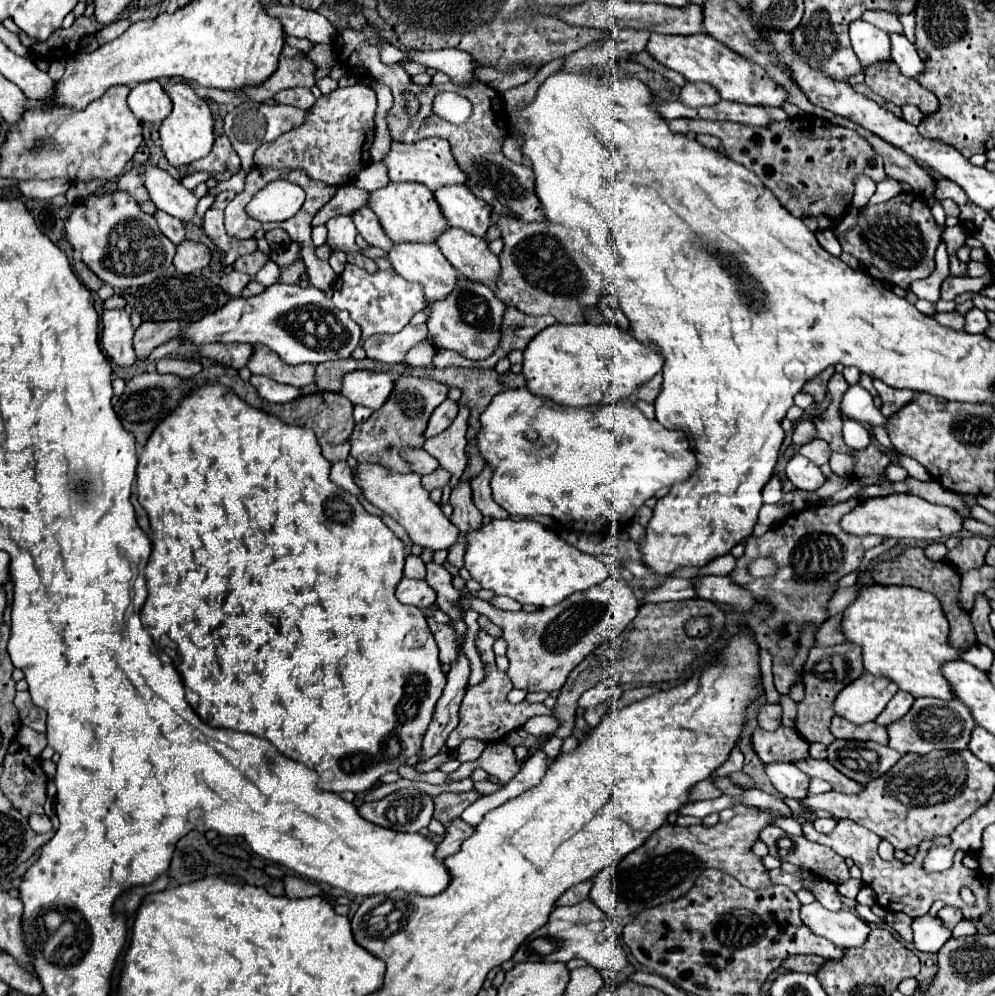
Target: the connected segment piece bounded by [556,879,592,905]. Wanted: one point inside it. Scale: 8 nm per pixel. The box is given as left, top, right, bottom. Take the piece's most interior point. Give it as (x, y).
(579, 892)

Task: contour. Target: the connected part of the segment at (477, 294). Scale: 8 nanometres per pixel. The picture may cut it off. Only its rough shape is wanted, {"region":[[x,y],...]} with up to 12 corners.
{"region":[[460,277],[432,303],[434,347],[484,359],[498,345],[506,305]]}

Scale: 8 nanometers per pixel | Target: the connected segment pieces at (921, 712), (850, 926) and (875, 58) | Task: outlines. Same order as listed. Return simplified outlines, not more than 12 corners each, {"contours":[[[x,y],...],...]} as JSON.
{"contours":[[[918,697],[886,725],[898,753],[966,749],[976,727],[956,699]],[[818,901],[802,905],[812,933],[842,949],[862,947],[868,923],[846,909],[834,913]],[[858,19],[850,39],[862,67],[890,59],[888,33]]]}

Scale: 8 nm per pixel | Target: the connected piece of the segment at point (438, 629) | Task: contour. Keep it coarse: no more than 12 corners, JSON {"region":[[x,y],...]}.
{"region":[[428,619],[440,649],[440,661],[456,659],[456,633],[448,625]]}

